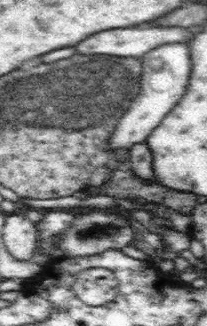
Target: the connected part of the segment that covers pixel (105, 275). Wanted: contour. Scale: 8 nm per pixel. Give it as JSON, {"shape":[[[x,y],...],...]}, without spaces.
{"shape":[[[102,266],[77,272],[71,288],[77,298],[89,306],[103,306],[117,298],[119,293],[115,273]]]}

